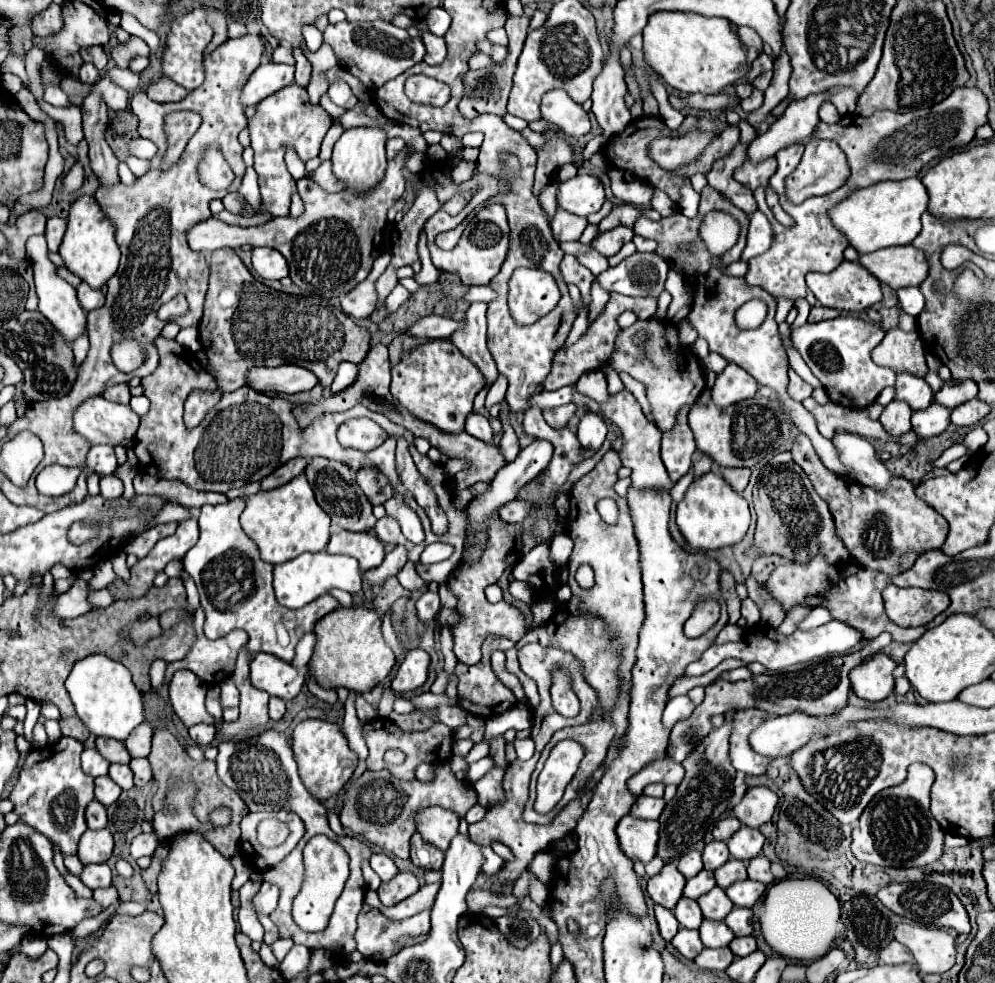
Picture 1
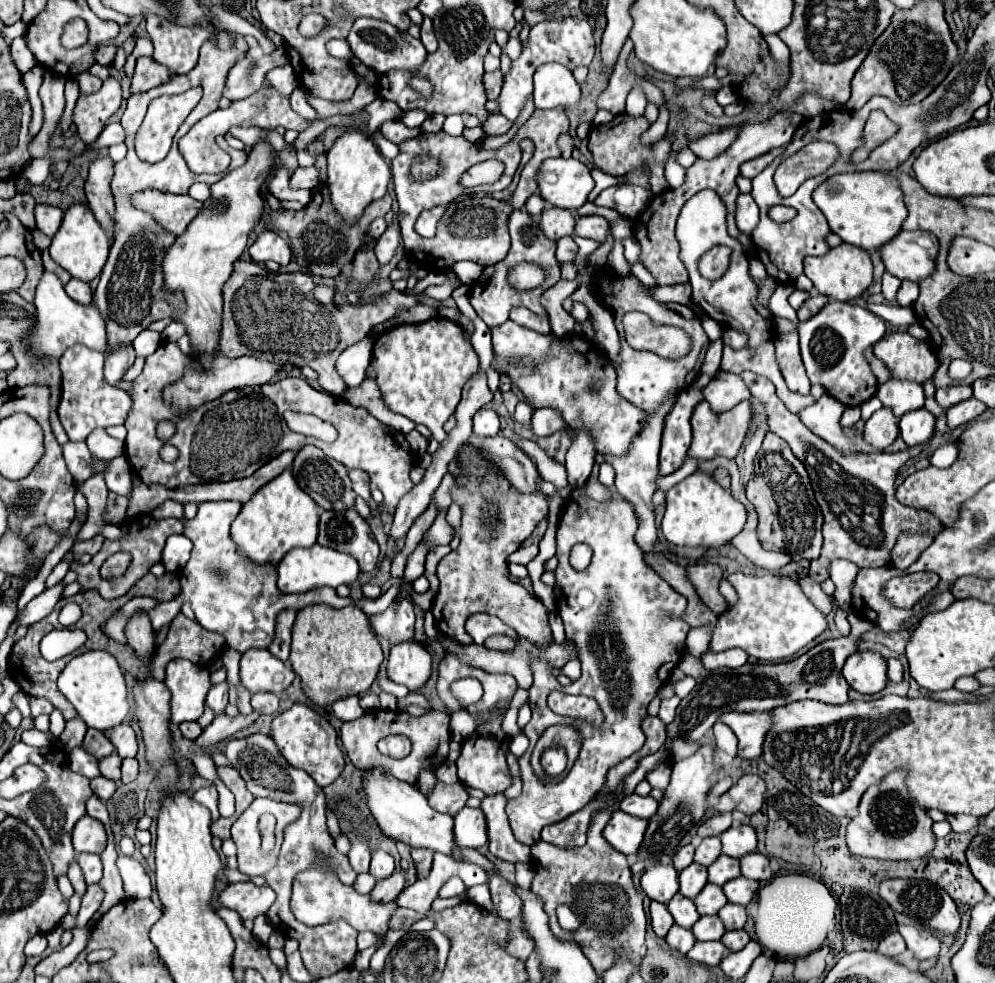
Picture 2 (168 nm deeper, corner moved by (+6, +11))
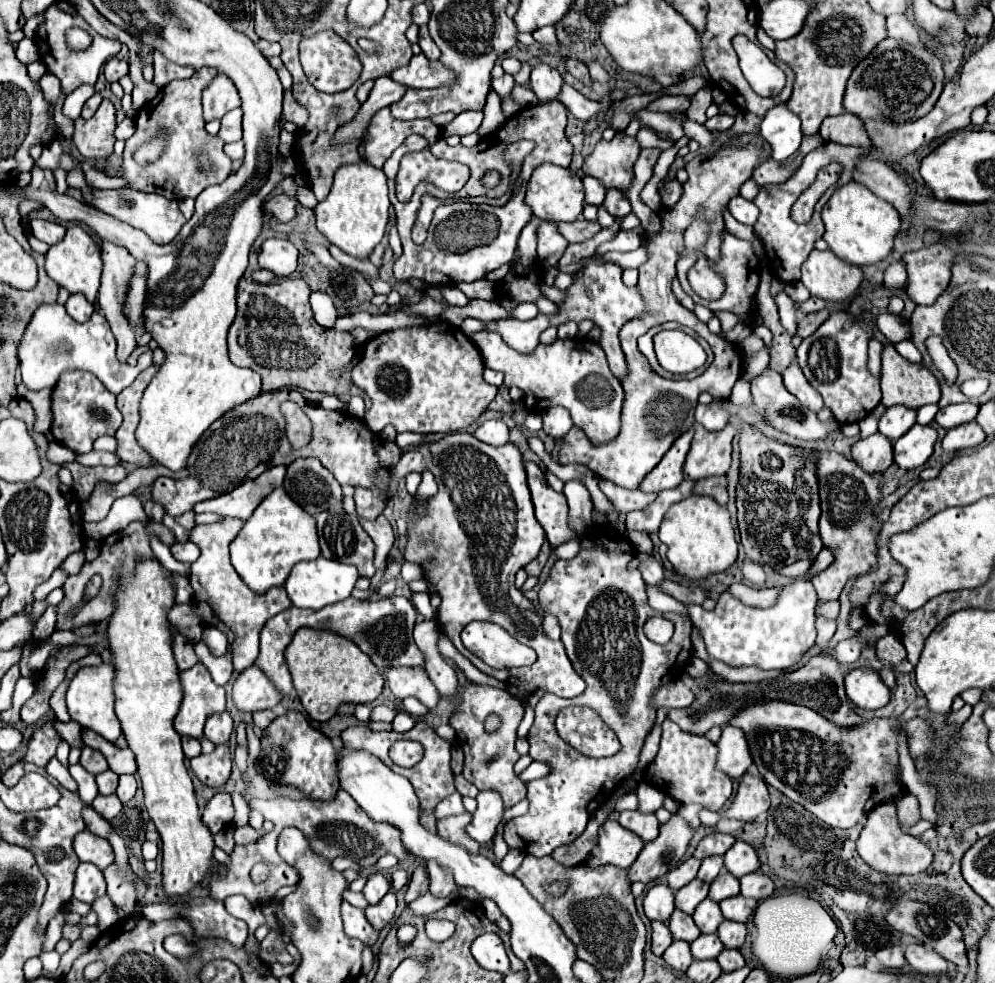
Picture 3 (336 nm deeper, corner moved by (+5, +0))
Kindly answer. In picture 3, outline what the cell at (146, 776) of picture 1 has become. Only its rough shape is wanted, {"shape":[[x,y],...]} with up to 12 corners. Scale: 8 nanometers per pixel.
{"shape":[[121,775],[117,797],[127,803],[135,797],[135,777]]}

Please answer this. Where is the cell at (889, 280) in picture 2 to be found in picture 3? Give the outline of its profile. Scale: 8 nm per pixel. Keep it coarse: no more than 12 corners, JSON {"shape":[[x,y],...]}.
{"shape":[[893,261],[885,269],[889,289],[903,287],[907,271],[903,261]]}

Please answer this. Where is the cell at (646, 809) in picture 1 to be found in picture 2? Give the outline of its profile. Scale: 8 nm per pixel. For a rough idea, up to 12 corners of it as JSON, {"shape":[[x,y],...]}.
{"shape":[[628,794],[620,808],[638,818],[650,818],[658,810],[652,796]]}

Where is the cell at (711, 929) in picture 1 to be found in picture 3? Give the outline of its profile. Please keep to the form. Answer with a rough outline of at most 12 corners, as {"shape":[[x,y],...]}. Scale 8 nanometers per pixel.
{"shape":[[699,935],[691,943],[693,959],[715,959],[723,951],[717,935]]}

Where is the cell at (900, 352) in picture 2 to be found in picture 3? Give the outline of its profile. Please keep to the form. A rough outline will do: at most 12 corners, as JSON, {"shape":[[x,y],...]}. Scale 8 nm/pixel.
{"shape":[[881,351],[881,403],[919,409],[937,403],[933,373]]}

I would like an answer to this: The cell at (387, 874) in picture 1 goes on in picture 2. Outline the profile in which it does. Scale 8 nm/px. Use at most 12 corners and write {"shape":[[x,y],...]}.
{"shape":[[376,848],[370,874],[376,880],[394,872],[394,858]]}

